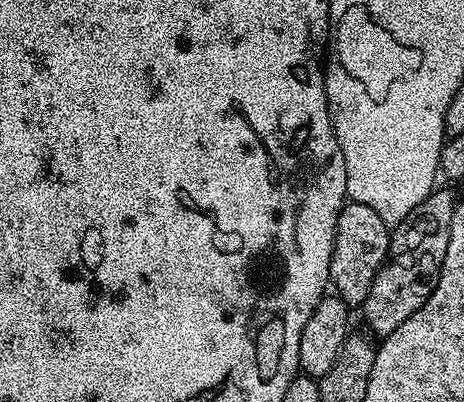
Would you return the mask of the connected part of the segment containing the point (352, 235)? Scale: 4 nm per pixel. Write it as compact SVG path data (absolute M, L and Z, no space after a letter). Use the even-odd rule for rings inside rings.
M351 201L345 202L344 207L338 213L338 225L336 226L336 236L334 237L334 253L330 257L330 273L328 274L330 280L330 287L335 294L340 296L342 302L350 309L363 308L366 297L370 293L370 285L374 281L374 277L380 271L380 266L384 264L385 259L388 258L388 240L390 238L389 224L382 221L382 217L378 217L378 213L374 213L374 209L370 209L370 205L362 205L361 203L354 203Z

